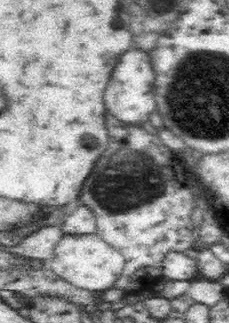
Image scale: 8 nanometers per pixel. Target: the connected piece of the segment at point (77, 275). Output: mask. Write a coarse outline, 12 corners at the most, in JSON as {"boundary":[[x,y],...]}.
{"boundary":[[64,235],[48,268],[85,291],[114,288],[122,253],[91,235]]}

